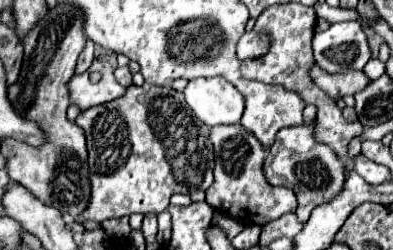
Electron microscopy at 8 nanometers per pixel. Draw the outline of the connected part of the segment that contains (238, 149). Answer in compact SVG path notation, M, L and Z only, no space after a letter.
M242 124L214 126L210 132L210 140L214 144L216 166L214 184L206 190L206 202L212 208L224 210L228 216L232 216L244 226L266 224L270 220L280 218L286 212L296 210L296 196L290 188L274 188L266 182L262 174L262 164L268 150L262 148L262 142L256 140L252 132L246 132Z

